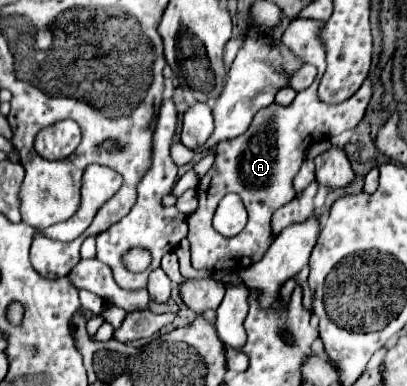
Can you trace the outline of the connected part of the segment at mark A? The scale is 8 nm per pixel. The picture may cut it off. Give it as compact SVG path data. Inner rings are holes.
M293 20L281 38L283 44L299 60L303 60L303 64L313 64L319 70L315 82L309 88L297 92L297 96L289 106L281 106L273 102L269 108L261 108L253 116L253 122L245 134L231 140L223 140L215 146L215 162L197 186L199 206L193 214L187 216L187 224L189 224L187 240L191 244L191 262L195 270L237 272L261 260L273 242L271 240L273 212L285 206L289 200L293 200L293 196L297 196L293 188L293 176L297 174L297 168L301 168L301 164L305 162L309 144L351 130L363 118L373 94L373 86L369 80L365 80L359 92L353 94L343 104L325 104L317 98L317 86L326 70L325 54L319 42L321 26L323 22L319 20ZM229 192L241 194L241 200L249 214L247 226L237 236L231 238L219 234L213 228L213 214L217 210L217 204Z

